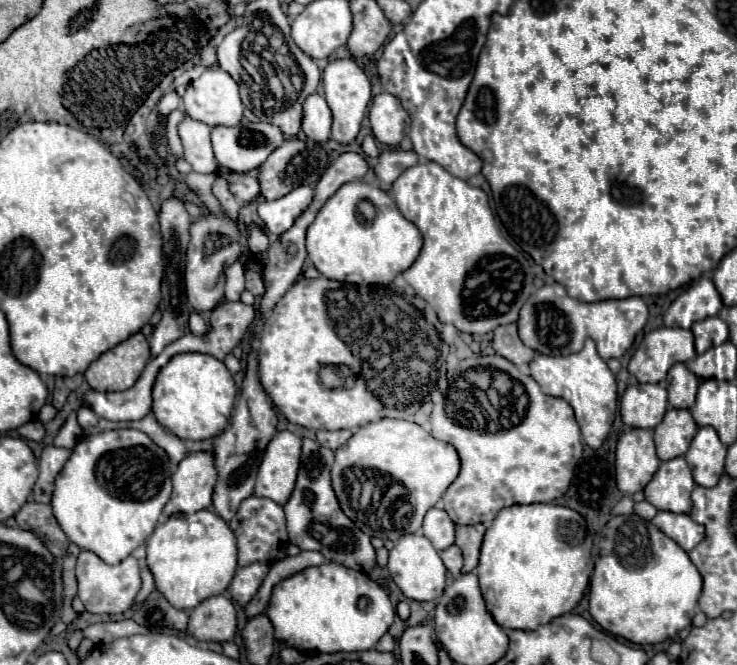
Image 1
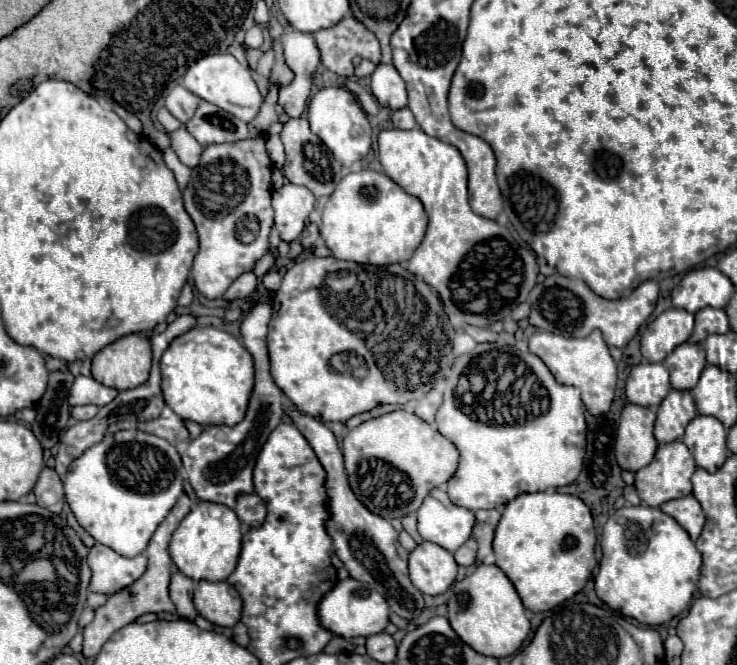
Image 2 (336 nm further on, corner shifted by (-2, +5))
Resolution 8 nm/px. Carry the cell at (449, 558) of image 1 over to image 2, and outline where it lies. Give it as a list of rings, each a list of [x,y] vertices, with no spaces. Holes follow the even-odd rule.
[[[469,538],[459,550],[455,550],[455,560],[457,560],[457,564],[461,564],[461,566],[471,566],[473,564],[473,560],[475,560],[475,554],[477,554],[477,542],[473,540],[473,538]]]

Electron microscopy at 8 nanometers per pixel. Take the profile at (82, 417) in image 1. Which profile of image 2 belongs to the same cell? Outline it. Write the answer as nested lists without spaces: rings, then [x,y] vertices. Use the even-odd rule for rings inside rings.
[[[75,406],[71,408],[71,416],[75,420],[87,420],[87,418],[93,418],[97,414],[97,406]]]

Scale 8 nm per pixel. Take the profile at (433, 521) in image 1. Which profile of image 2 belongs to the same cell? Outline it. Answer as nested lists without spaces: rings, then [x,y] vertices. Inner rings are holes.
[[[433,488],[417,512],[417,522],[423,540],[455,552],[471,536],[475,516],[471,510],[455,506],[443,488]]]

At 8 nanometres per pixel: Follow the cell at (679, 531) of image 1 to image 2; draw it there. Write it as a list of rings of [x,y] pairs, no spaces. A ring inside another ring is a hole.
[[[685,496],[679,500],[669,500],[661,506],[661,510],[665,514],[669,514],[671,518],[675,518],[693,540],[699,538],[703,524],[705,524],[705,514],[701,510],[701,504],[693,498],[693,496]]]

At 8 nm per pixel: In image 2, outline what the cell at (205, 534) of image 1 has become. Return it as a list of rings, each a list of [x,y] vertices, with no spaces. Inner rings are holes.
[[[199,502],[187,514],[187,518],[183,518],[183,522],[173,532],[169,542],[169,554],[173,564],[179,568],[181,574],[187,574],[187,578],[195,582],[227,580],[227,576],[235,570],[239,552],[241,552],[241,522],[237,514],[231,508],[213,504],[213,502]],[[211,510],[223,512],[223,514],[219,518],[213,518]]]

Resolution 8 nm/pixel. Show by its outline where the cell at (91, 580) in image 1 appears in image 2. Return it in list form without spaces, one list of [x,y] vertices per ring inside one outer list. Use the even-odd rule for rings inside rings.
[[[95,544],[89,550],[87,564],[91,566],[93,574],[89,590],[111,596],[143,576],[147,568],[147,558],[143,554],[135,558],[125,558],[103,544]]]

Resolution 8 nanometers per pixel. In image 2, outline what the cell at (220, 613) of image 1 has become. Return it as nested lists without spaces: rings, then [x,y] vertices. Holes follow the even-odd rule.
[[[201,580],[193,596],[197,612],[215,626],[235,626],[241,618],[241,596],[227,582]]]

